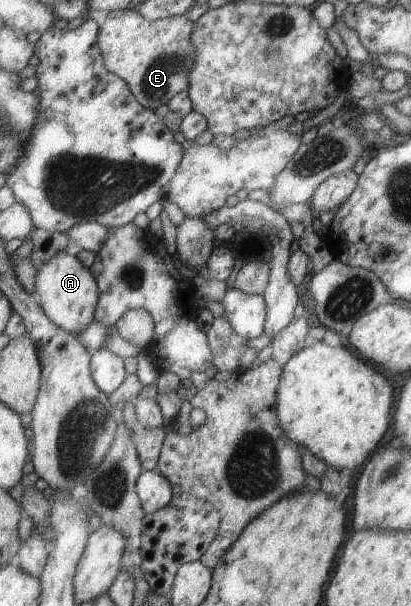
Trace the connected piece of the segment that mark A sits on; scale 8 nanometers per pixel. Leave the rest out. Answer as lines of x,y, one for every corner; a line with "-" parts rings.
75,250
60,251
37,269
34,297
45,315
56,326
77,337
88,323
94,320
98,302
98,285
90,269
79,261

